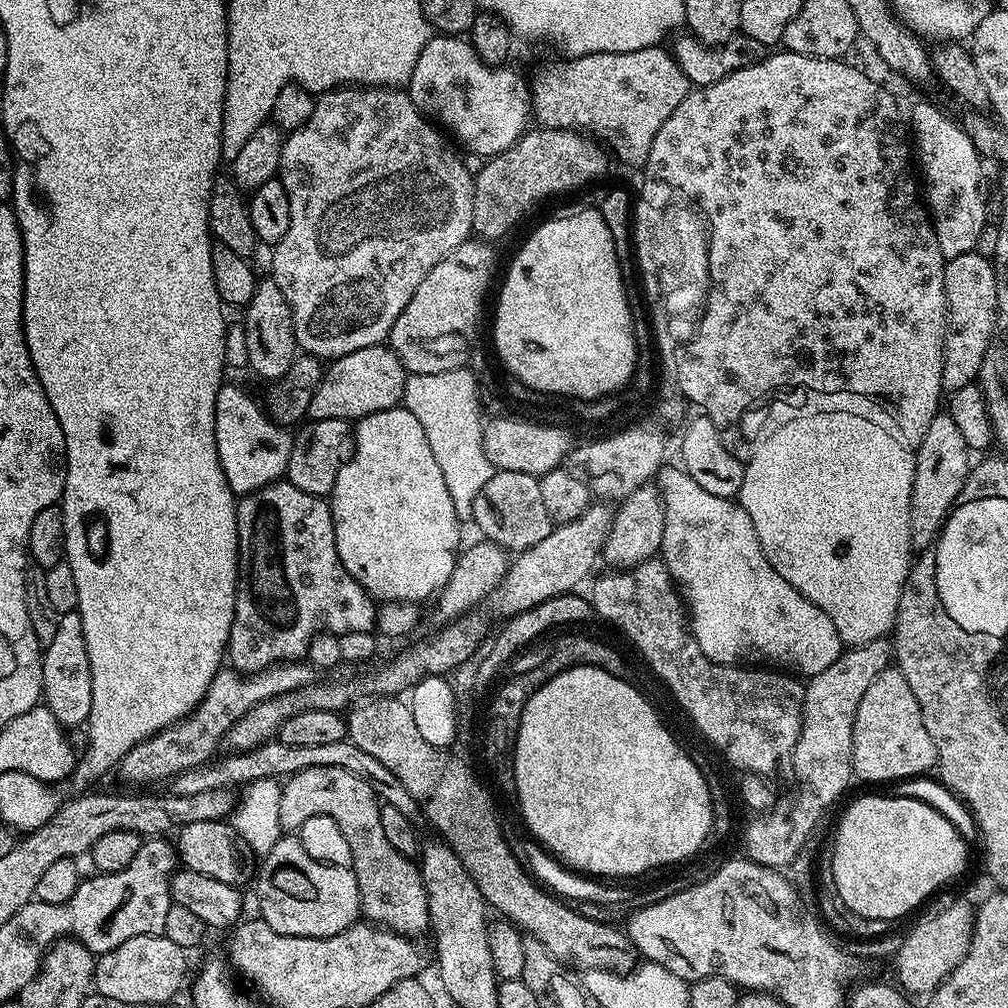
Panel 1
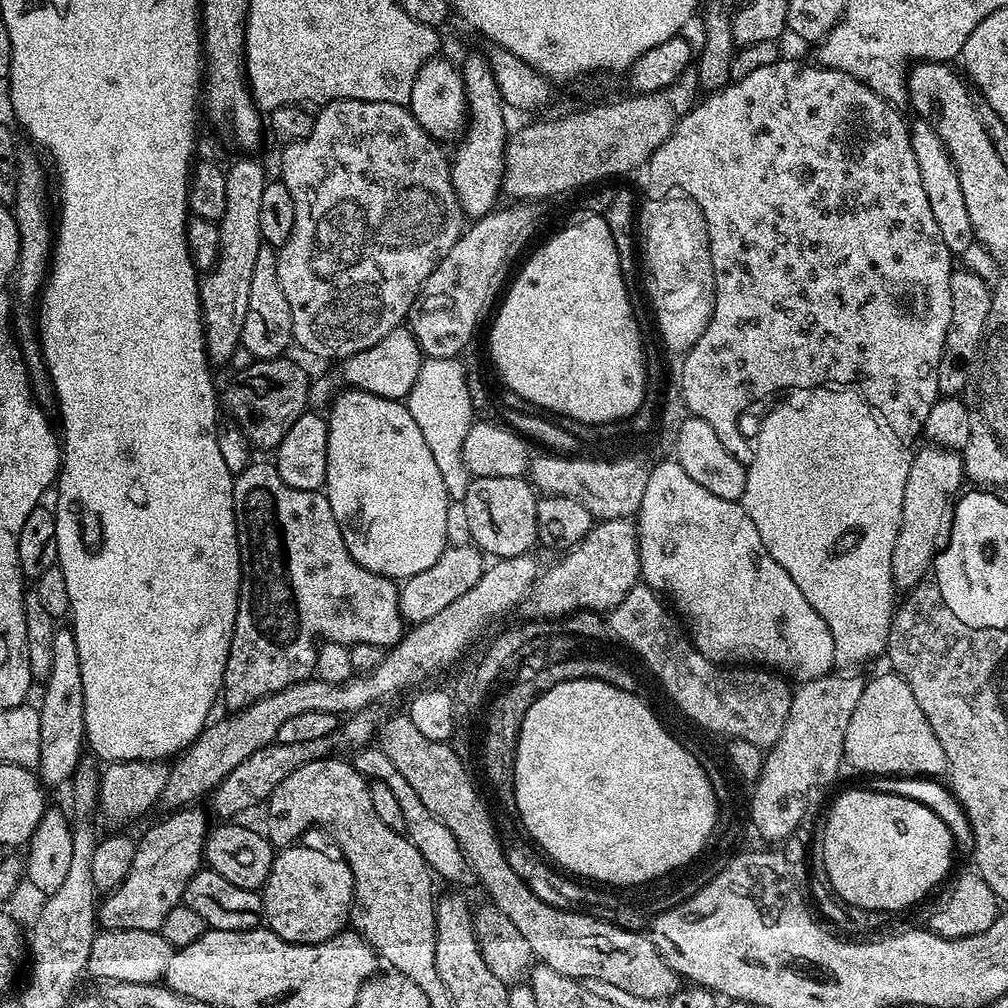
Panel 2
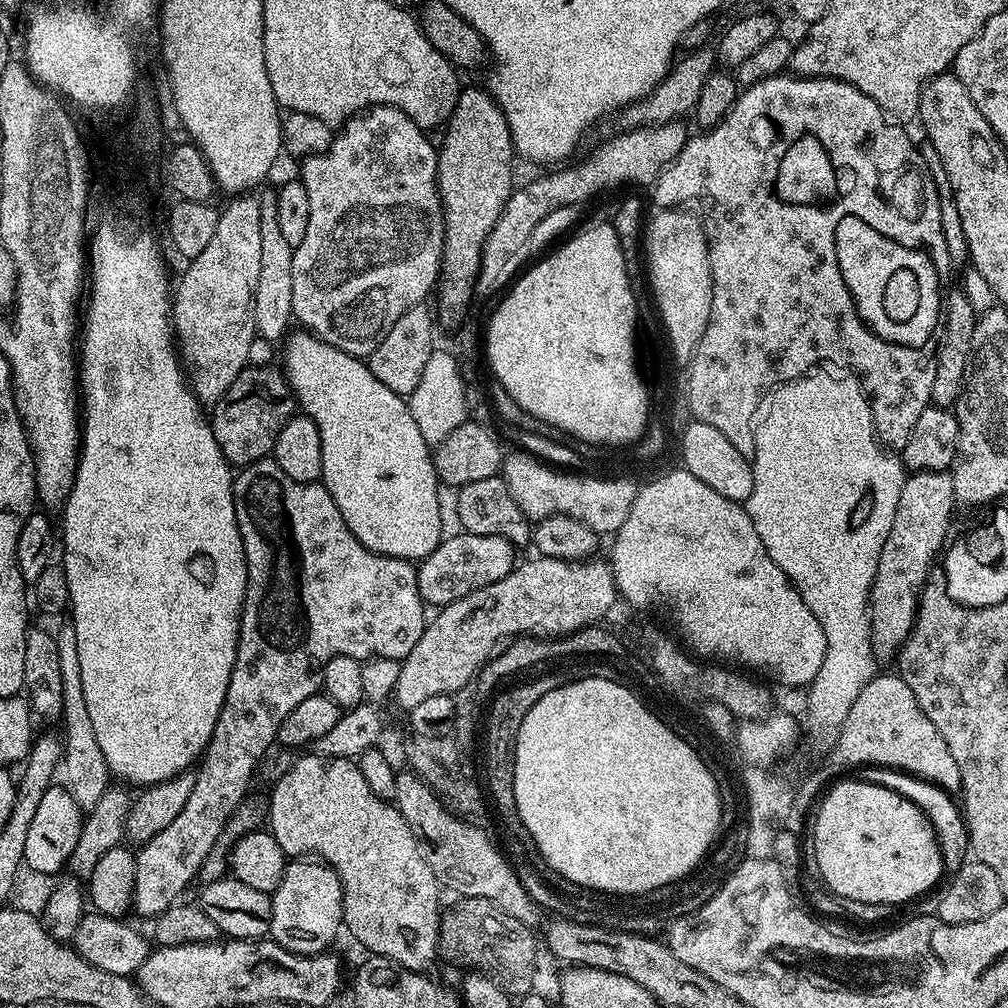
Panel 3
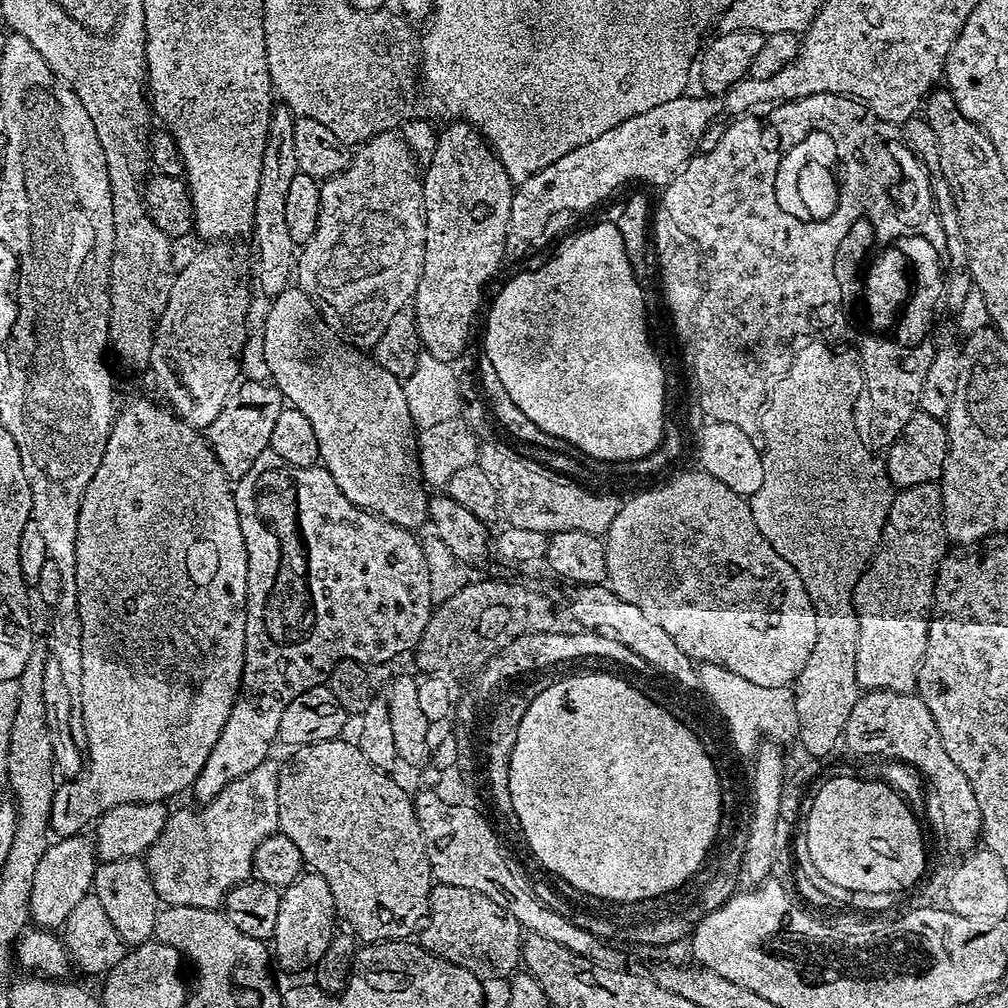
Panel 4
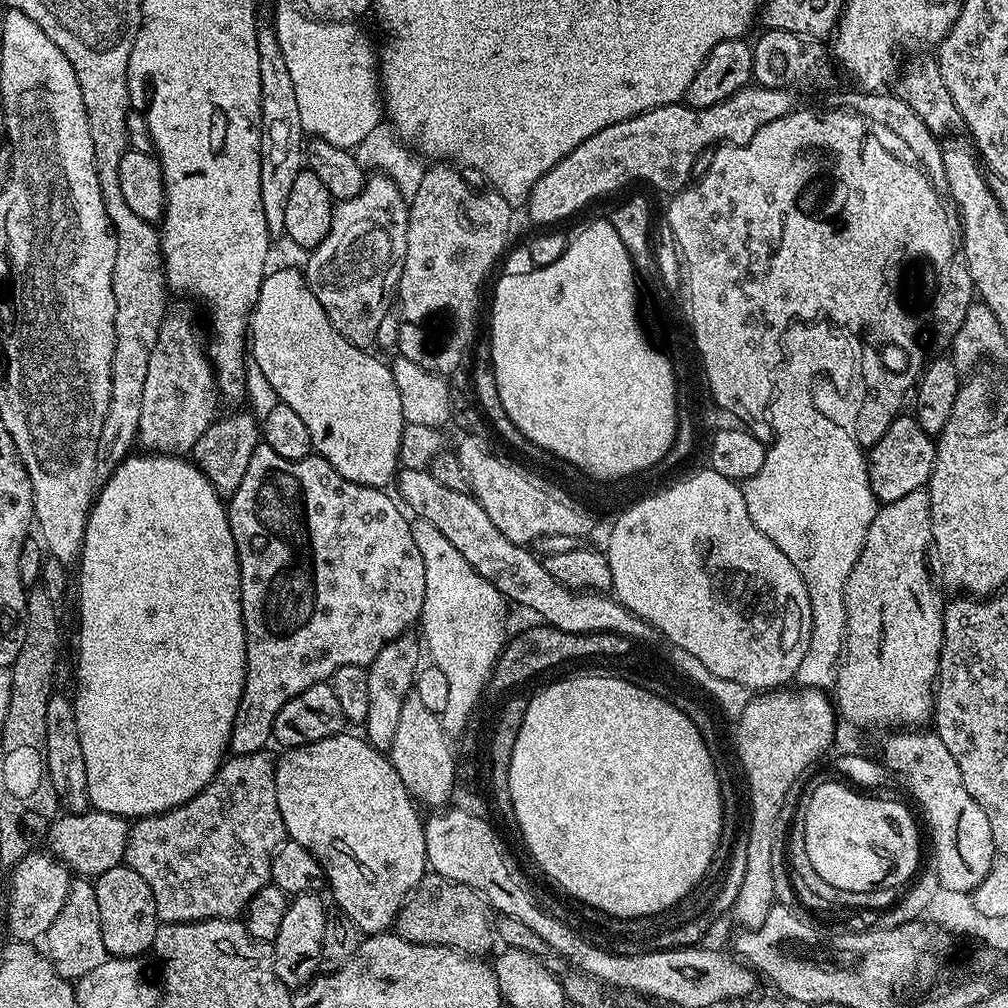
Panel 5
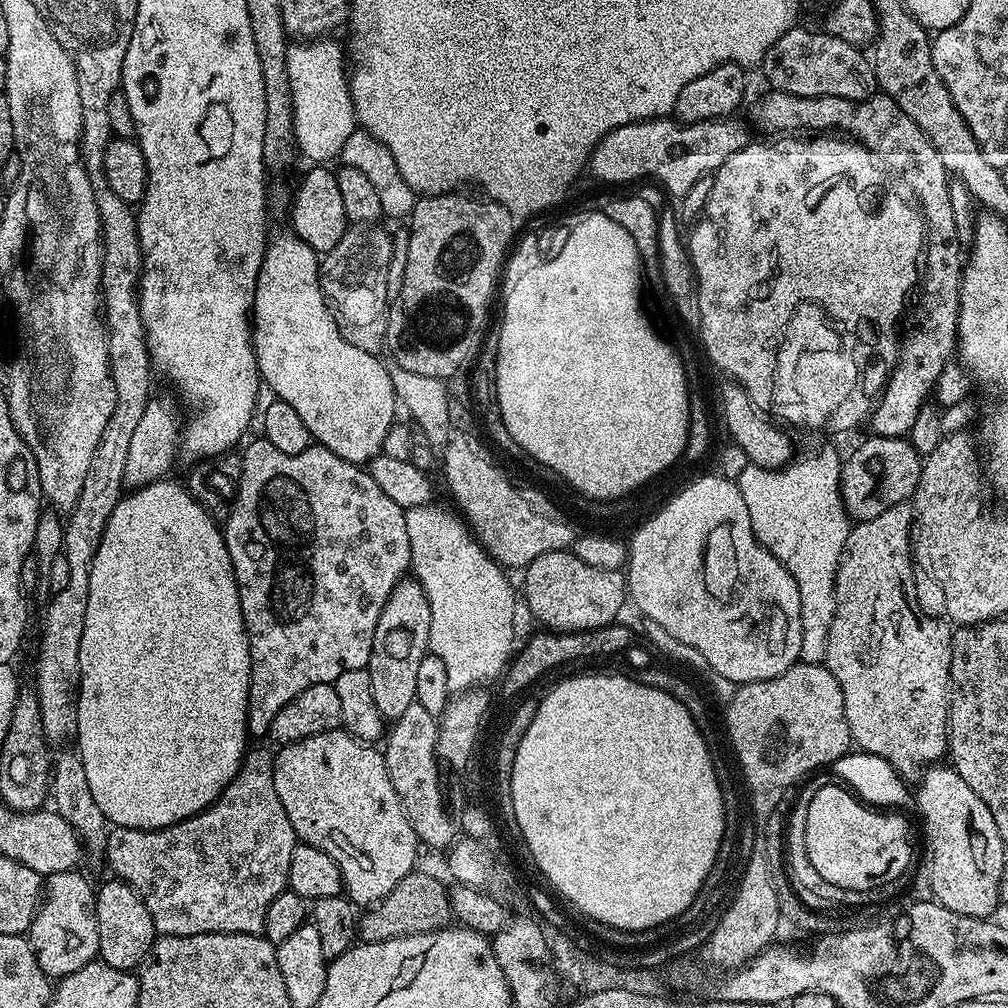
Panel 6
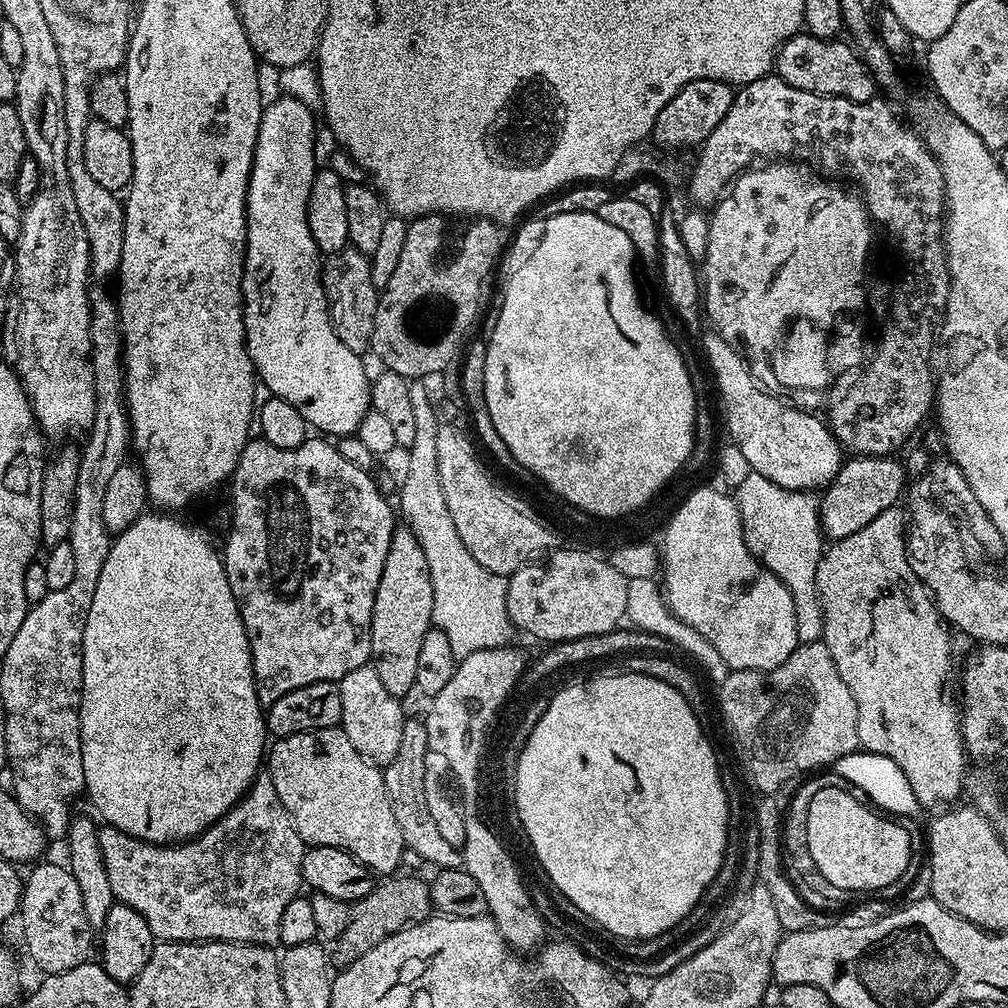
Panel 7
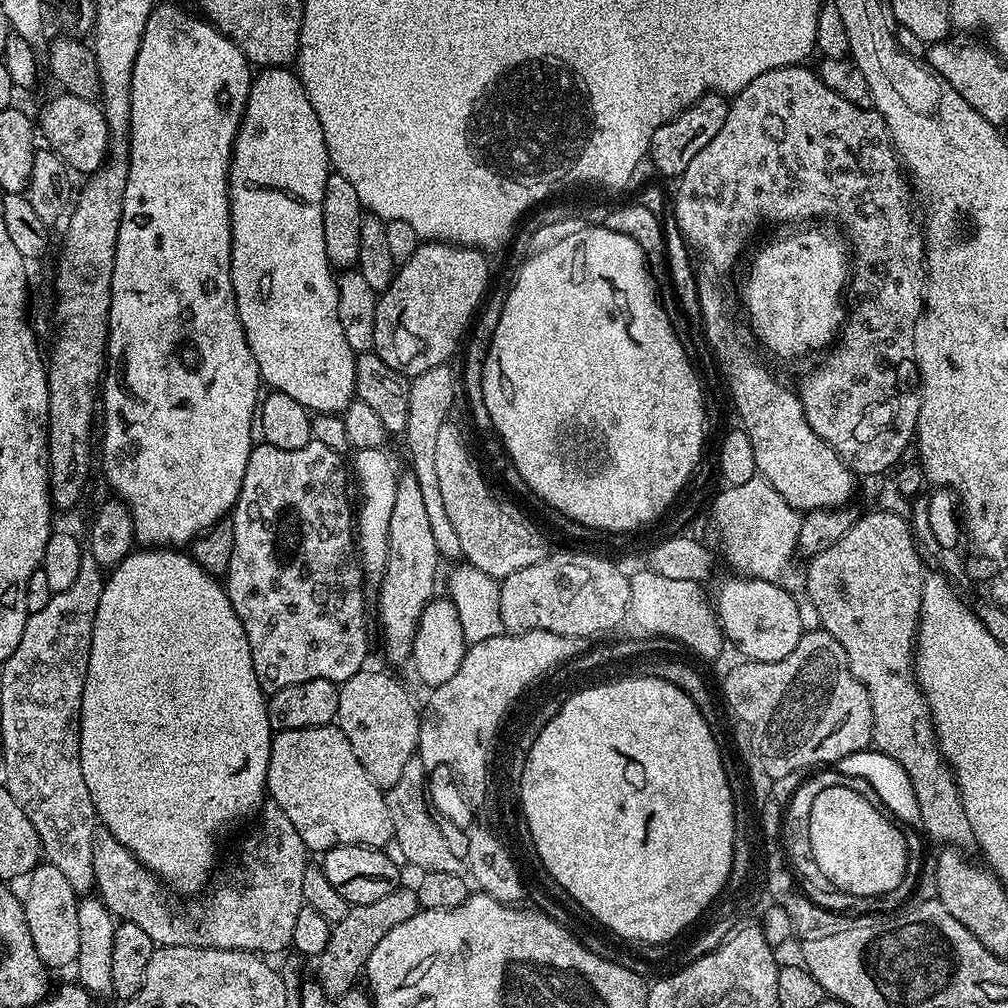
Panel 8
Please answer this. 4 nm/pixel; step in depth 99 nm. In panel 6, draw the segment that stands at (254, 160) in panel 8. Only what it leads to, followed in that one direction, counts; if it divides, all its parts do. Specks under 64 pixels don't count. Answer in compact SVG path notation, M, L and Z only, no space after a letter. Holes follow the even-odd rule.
M295 234L287 235L277 240L275 237L265 248L256 295L252 297L252 349L256 351L261 381L275 399L286 402L286 406L291 406L298 418L306 422L306 430L310 430L319 447L338 454L338 458L346 458L351 464L367 465L381 455L386 430L390 430L397 419L398 401L390 382L389 365L383 364L377 353L358 350L358 346L350 346L346 338L342 338L320 285L318 253Z

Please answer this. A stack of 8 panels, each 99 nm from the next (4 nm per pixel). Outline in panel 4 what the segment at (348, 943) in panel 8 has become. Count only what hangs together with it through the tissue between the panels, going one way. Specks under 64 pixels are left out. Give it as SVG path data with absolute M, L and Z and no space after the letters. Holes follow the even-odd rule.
M437 883L428 903L426 923L419 929L421 948L452 964L470 970L481 981L511 977L521 967L525 933L514 914L505 914L498 902L490 902L486 894L466 890L462 886Z

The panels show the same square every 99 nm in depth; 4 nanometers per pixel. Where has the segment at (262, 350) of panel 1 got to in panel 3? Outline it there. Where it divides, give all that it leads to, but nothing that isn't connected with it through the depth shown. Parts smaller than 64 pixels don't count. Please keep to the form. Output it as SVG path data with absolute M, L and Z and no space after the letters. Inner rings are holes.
M270 190L259 197L260 225L262 226L262 270L258 270L258 286L254 290L254 326L261 341L279 341L285 335L288 323L293 323L292 314L292 249L293 244L282 238L278 227L278 210L276 209L276 192ZM284 332L284 333L283 333ZM281 335L281 336L280 336ZM280 336L280 337L279 337Z

